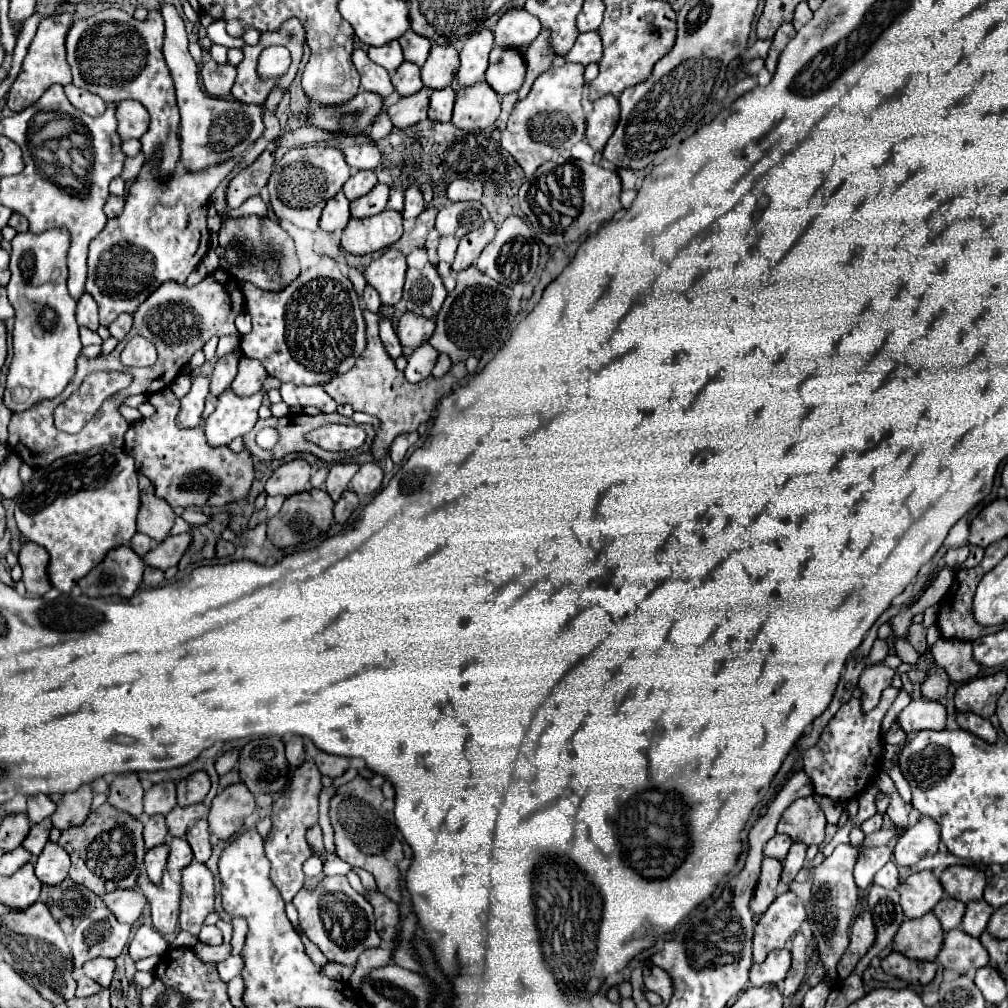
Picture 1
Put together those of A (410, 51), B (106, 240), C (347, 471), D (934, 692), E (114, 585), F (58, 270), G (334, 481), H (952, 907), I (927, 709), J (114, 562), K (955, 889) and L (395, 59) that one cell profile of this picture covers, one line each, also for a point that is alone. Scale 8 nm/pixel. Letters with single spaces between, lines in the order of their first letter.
A
B
C G
D
E J
F
H
I
K
L

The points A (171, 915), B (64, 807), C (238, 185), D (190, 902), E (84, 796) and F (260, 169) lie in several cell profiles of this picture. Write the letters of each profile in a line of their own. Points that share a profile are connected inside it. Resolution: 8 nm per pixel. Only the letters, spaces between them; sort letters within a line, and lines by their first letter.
A
B E
C F
D

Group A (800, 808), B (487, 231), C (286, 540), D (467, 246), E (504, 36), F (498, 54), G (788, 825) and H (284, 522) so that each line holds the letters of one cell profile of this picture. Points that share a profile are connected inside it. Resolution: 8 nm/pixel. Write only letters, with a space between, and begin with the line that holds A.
A G
B D
C H
E
F

